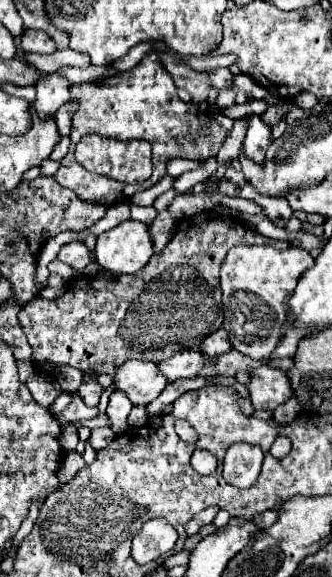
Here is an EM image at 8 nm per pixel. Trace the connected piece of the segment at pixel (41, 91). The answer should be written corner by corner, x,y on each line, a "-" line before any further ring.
60,72
44,74
44,78
36,84
36,102
34,108
40,118
54,116
56,110
70,100
70,80

